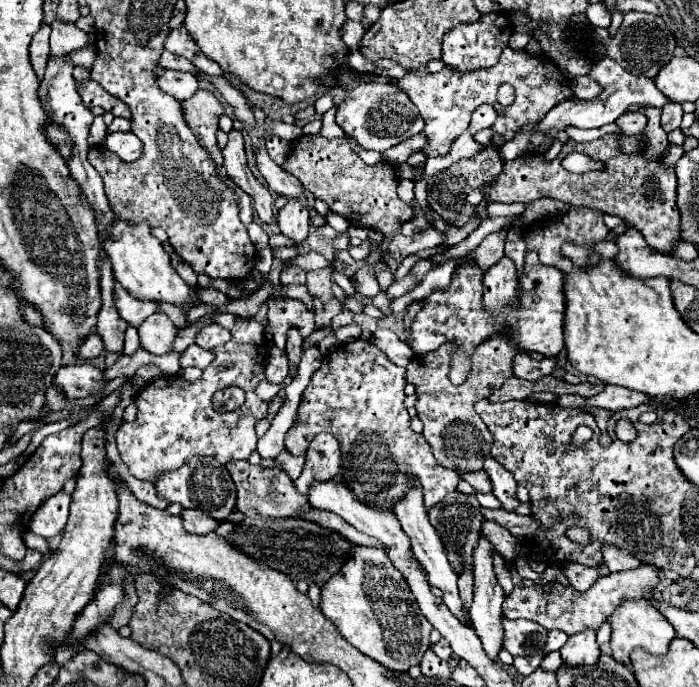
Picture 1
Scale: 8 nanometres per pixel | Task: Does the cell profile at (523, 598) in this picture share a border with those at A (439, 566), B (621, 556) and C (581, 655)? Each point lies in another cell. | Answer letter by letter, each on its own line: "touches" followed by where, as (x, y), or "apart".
A: apart
B: touches (626, 569)
C: touches (582, 629)

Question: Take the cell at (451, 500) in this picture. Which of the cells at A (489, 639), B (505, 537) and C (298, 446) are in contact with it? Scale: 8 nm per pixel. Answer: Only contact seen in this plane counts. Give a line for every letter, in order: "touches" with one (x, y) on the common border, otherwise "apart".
A: touches (473, 574)
B: touches (481, 528)
C: touches (442, 499)

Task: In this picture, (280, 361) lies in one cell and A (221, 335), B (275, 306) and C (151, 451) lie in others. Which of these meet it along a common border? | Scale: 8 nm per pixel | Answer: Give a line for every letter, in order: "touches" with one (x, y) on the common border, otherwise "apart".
A: apart
B: touches (278, 348)
C: touches (264, 363)

